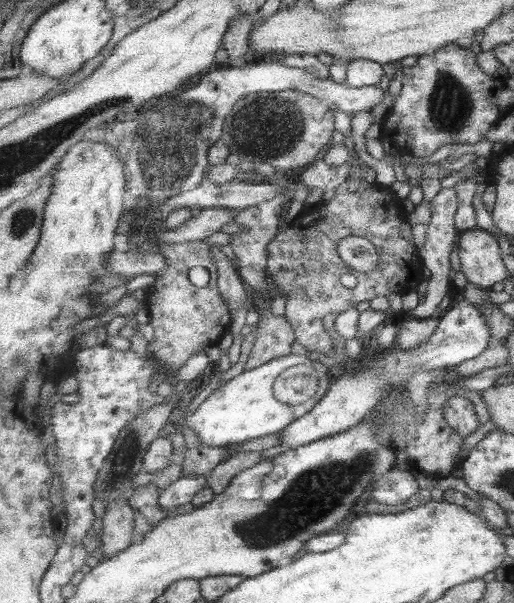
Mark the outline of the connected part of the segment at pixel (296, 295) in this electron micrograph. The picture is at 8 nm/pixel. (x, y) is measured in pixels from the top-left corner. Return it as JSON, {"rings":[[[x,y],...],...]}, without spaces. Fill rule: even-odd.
{"rings":[[[375,182],[372,187],[363,185],[360,191],[353,192],[345,183],[336,189],[335,197],[329,202],[304,211],[303,215],[300,228],[290,226],[270,244],[268,271],[273,292],[279,288],[281,293],[289,296],[285,316],[295,322],[299,340],[312,351],[329,355],[336,350],[336,342],[328,330],[328,316],[340,315],[352,308],[359,309],[364,302],[374,302],[393,292],[402,296],[417,290],[427,282],[424,258],[417,245],[403,234],[409,213],[405,211],[403,199],[390,186]],[[350,236],[362,236],[376,244],[381,257],[377,270],[361,273],[341,256],[341,241]],[[345,274],[353,274],[358,279],[354,288],[343,284]]]}

